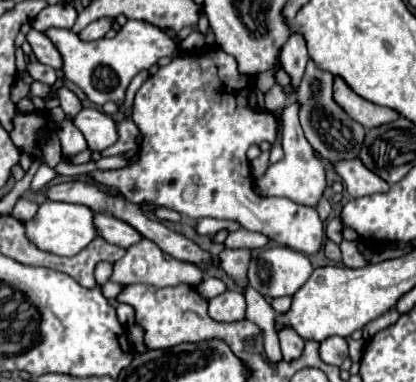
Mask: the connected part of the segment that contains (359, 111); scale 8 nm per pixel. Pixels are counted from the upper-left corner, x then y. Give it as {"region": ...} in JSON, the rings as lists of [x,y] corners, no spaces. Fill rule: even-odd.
{"region":[[[337,77],[333,83],[333,99],[339,107],[343,107],[343,111],[355,119],[357,123],[361,123],[365,129],[373,129],[373,127],[381,127],[385,123],[391,123],[393,119],[399,117],[397,111],[389,109],[389,107],[381,107],[375,105],[371,101],[365,101],[363,97],[359,97],[357,93],[353,93],[347,83]]]}

